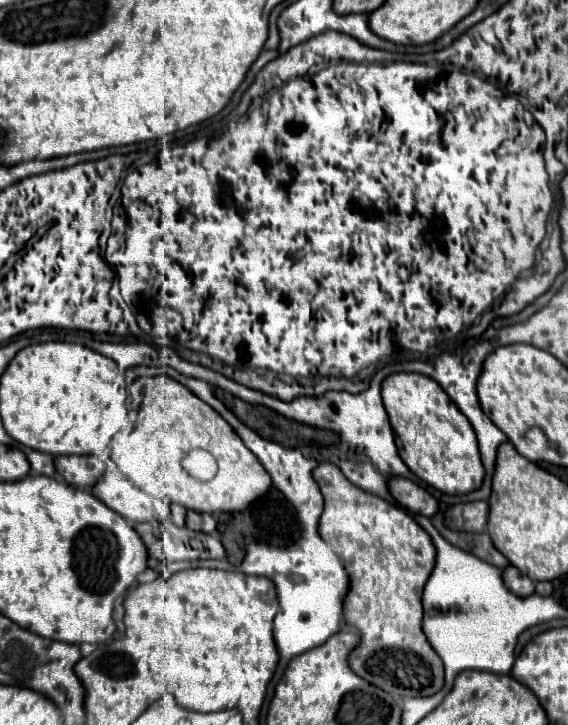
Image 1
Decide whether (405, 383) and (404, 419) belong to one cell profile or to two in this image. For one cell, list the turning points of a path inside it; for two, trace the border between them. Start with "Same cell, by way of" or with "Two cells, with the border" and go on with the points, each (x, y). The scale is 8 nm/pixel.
Same cell, by way of (415, 395)

